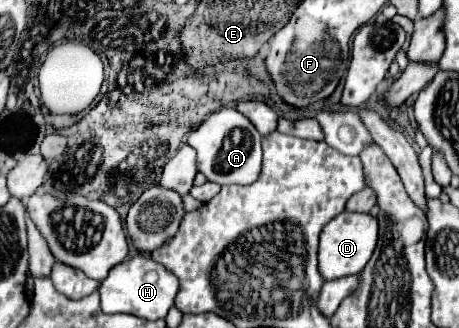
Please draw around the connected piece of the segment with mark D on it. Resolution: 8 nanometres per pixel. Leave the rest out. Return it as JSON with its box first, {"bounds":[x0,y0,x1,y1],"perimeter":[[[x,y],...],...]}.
{"bounds":[317,212,379,282],"perimeter":[[[341,212],[329,224],[325,224],[319,236],[319,254],[317,254],[323,280],[329,282],[343,276],[359,274],[373,254],[373,248],[377,244],[377,232],[379,232],[379,224],[371,214]]]}

